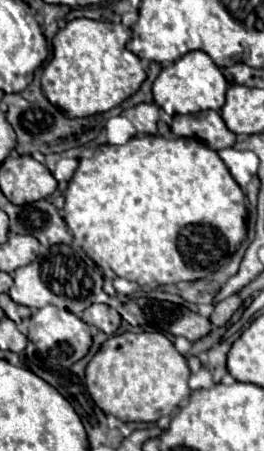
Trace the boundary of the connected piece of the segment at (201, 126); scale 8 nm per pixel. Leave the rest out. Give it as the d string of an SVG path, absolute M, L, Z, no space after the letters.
M216 111L176 115L170 127L176 137L198 137L198 141L206 143L214 151L232 147L236 143L236 135L226 127L224 119Z

